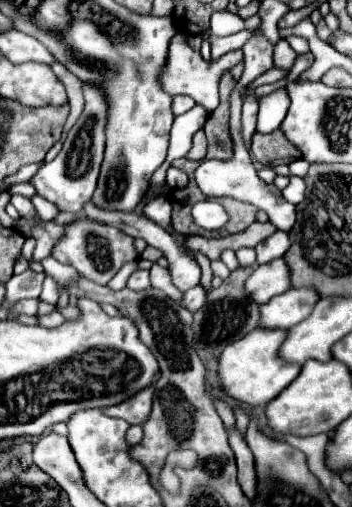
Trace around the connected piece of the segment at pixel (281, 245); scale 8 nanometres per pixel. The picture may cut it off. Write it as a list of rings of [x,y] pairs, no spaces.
[[[274,232],[270,238],[266,238],[264,242],[260,242],[256,246],[258,264],[268,264],[268,262],[272,262],[276,258],[282,258],[288,248],[290,248],[288,234],[286,232]]]

